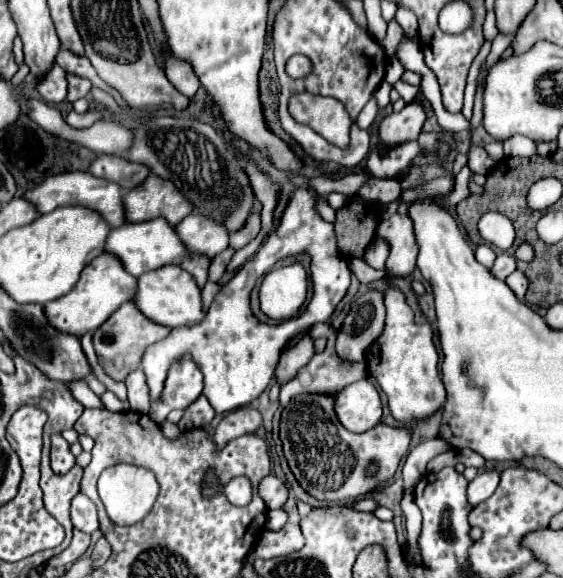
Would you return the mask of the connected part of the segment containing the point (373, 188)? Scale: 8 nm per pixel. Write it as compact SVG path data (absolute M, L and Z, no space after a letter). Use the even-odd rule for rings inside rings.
M368 178L366 184L360 186L360 190L356 192L356 196L370 200L370 202L392 202L400 196L402 186L396 178Z

